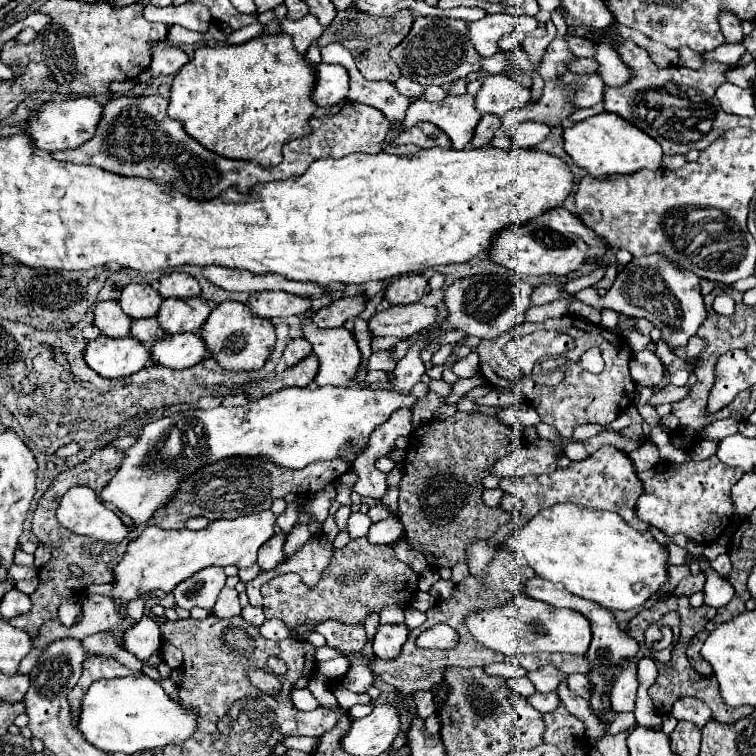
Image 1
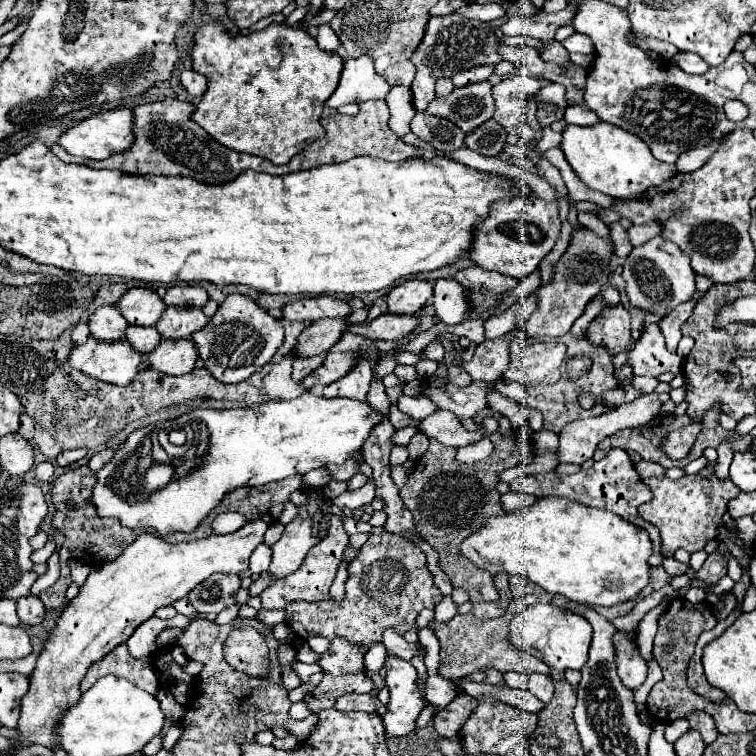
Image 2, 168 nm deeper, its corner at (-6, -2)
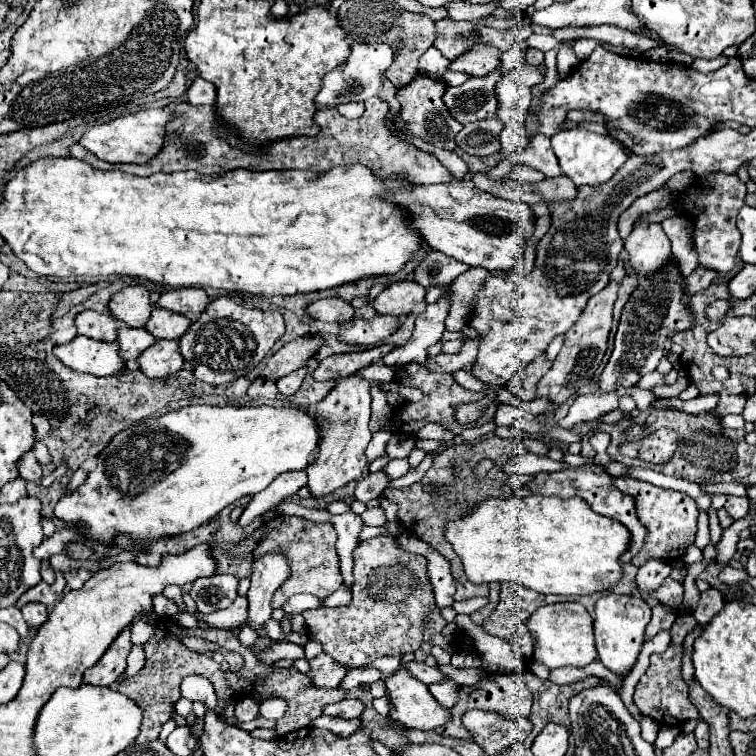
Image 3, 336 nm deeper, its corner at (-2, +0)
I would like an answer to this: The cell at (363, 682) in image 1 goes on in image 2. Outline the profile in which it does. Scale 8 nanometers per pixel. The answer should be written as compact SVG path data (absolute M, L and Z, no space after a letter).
M342 695L336 699L334 705L338 711L366 711L372 713L376 711L376 701L372 695Z

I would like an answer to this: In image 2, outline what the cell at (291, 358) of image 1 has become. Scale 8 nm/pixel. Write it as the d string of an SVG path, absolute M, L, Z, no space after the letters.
M324 353L318 355L318 357L308 357L308 359L302 359L302 357L296 357L294 359L294 371L292 371L292 379L296 383L300 383L306 375L310 375L314 369L318 369L318 365L324 361Z

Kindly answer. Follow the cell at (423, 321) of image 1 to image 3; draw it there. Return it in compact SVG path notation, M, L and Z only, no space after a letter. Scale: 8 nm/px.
M376 315L372 319L354 317L352 321L340 325L338 339L352 345L374 345L386 339L388 335L392 335L398 327L400 327L400 319L390 315Z

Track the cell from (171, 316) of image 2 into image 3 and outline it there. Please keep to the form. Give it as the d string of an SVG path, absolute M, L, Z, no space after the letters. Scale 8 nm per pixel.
M156 307L152 311L152 317L146 323L146 329L158 337L158 339L180 339L182 335L186 335L190 331L192 321L188 317L182 317L174 311Z

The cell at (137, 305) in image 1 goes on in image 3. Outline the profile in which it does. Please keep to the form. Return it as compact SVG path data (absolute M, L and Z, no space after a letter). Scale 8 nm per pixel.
M136 285L136 287L124 287L116 295L112 295L108 309L116 319L124 321L128 327L144 327L146 321L150 319L154 305L150 301L148 289Z

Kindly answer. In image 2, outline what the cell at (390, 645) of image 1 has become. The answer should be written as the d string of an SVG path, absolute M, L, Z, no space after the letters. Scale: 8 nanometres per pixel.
M398 657L386 659L386 689L390 691L390 701L382 717L386 735L400 737L416 729L416 719L426 707L416 679L418 673L412 663Z

